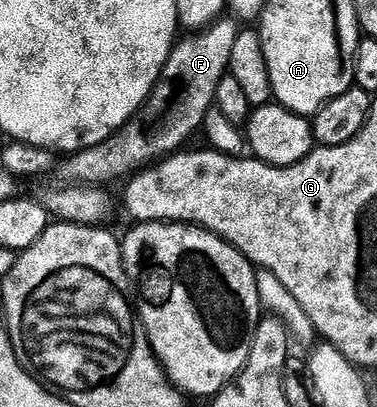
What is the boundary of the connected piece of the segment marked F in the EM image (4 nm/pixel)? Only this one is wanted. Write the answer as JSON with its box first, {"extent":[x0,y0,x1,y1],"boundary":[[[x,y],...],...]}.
{"extent":[81,21,240,186],"boundary":[[[221,21],[211,24],[205,31],[187,36],[190,37],[187,41],[179,40],[171,49],[156,93],[156,101],[158,97],[158,105],[166,114],[155,115],[155,129],[141,129],[138,123],[131,123],[113,133],[104,144],[81,150],[82,177],[87,186],[101,186],[101,181],[114,181],[134,167],[147,166],[150,159],[175,154],[197,129],[199,132],[205,126],[208,111],[216,105],[216,91],[228,76],[232,46],[240,32],[239,26]]]}

